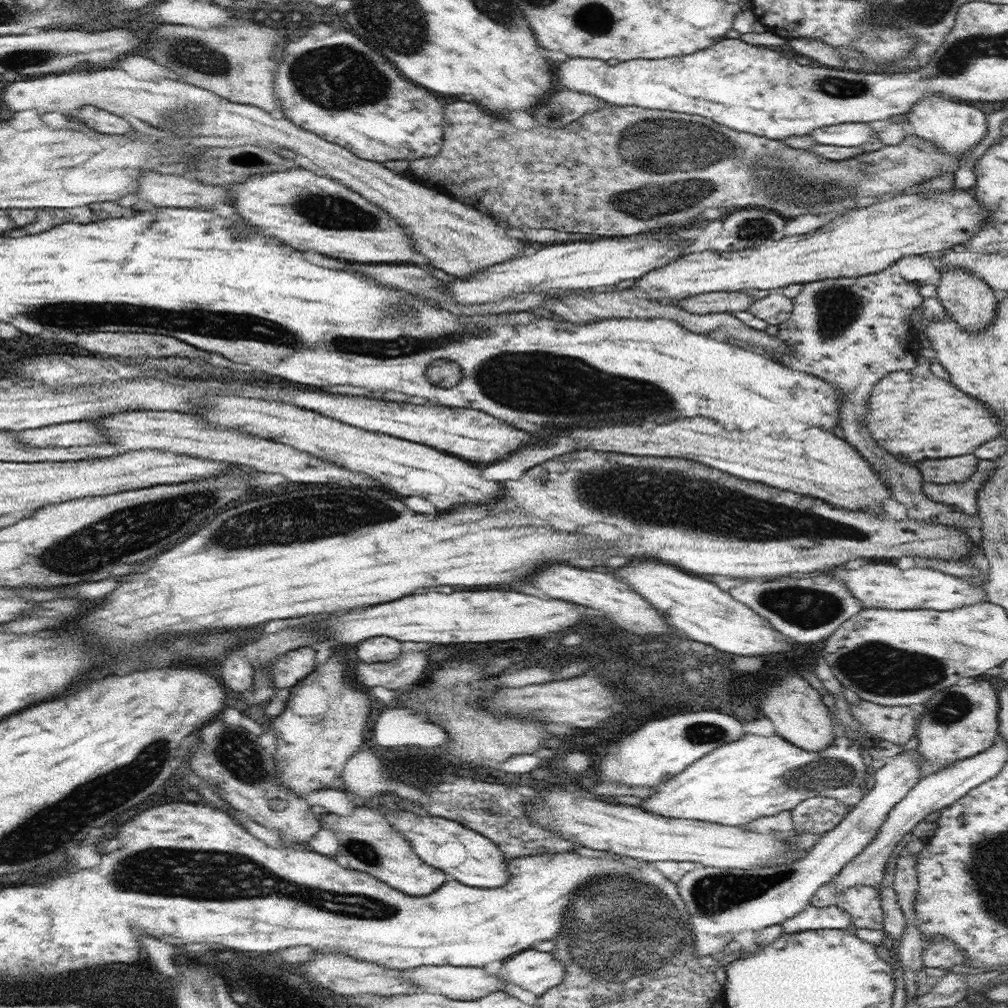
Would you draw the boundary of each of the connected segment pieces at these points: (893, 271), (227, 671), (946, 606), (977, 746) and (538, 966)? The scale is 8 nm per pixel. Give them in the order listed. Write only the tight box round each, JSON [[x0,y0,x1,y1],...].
[[777,264,966,528],[220,648,254,692],[844,564,987,612],[915,680,999,767],[498,948,566,997]]

